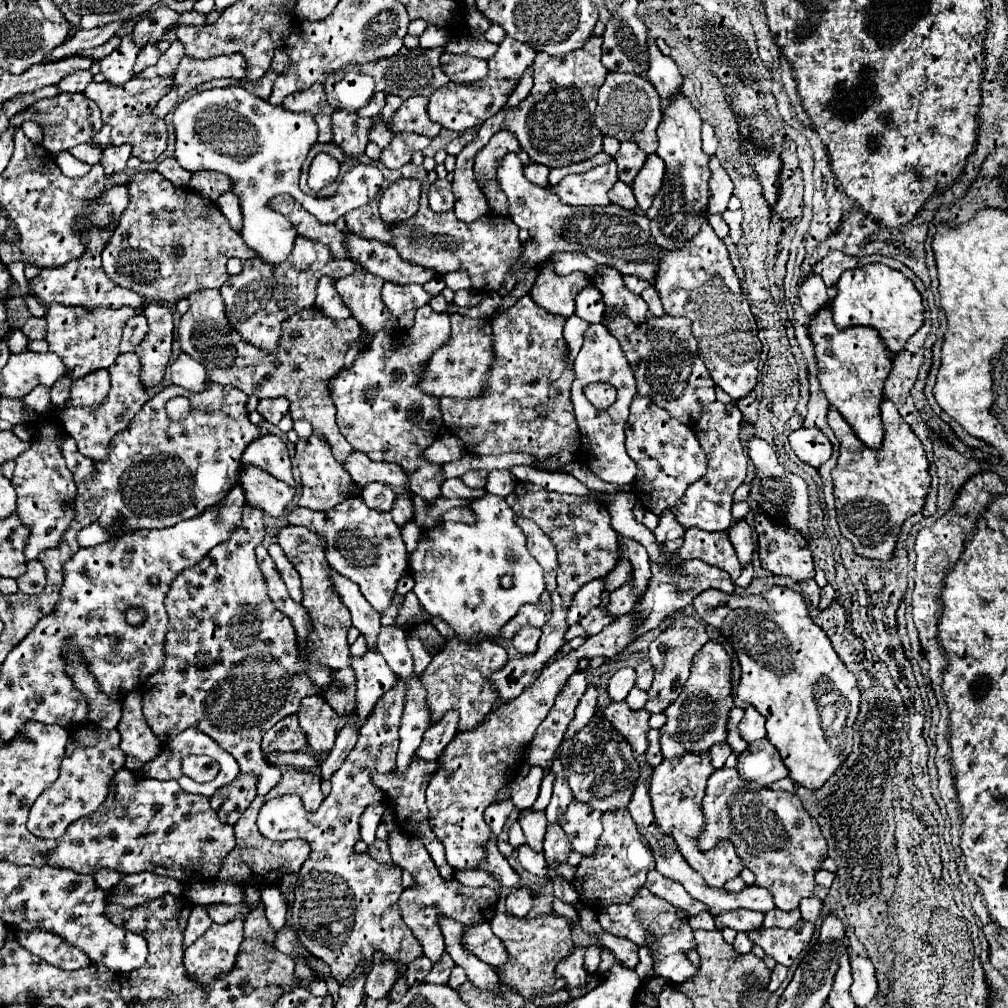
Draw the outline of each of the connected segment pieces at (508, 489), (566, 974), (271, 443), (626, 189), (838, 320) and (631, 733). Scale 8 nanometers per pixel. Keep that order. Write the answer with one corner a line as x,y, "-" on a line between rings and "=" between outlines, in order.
493,470
487,476
487,486
485,490
489,494
497,494
501,498
505,498
507,494
511,494
515,490
515,486
519,484
519,480
509,472
509,470
=
577,946
555,966
555,976
565,980
565,990
587,986
591,974
583,966
583,954
585,954
585,948
=
265,434
265,438
259,438
251,446
247,446
247,450
241,456
239,476
243,472
243,466
261,468
267,474
275,476
277,480
295,488
295,478
291,472
291,460
289,460
287,444
273,434
=
617,180
615,184
613,184
613,188
607,192
607,196
609,196
609,200
611,202
615,202
615,204
619,204
619,206
623,206
623,208
635,208
637,206
637,202
635,202
635,196
633,196
633,192
631,192
631,186
627,186
625,182
621,182
621,180
=
869,264
841,274
837,282
837,296
831,302
833,320
839,328
871,326
879,332
883,344
891,352
903,350
903,344
923,324
921,294
909,278
885,264
=
611,702
603,710
597,712
627,740
627,744
637,754
645,754
647,750
647,732
649,732
649,712
647,710
631,710
625,702

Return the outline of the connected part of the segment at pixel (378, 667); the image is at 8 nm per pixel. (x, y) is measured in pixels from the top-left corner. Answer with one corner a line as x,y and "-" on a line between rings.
367,648
363,656
351,656
351,666
357,678
357,712
359,720
363,720
363,716
367,716
375,706
375,700
395,684
395,674
375,648

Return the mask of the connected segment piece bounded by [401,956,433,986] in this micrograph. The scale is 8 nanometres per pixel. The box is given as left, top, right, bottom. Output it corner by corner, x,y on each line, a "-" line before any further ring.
421,956
421,958
419,958
417,962
413,962
411,966
409,966
409,964
403,966
401,976
407,978
409,986
413,986
413,984
421,984
421,982
425,980
425,976
431,972
431,968
433,968
433,962
431,962
429,958

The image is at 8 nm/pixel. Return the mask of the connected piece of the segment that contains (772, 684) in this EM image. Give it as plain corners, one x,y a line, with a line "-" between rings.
787,586
751,596
705,590
695,596
693,608
735,650
741,666
737,698
767,718
767,738
781,754
789,778
811,790
821,788
851,750
859,690
825,632
809,618
803,596

